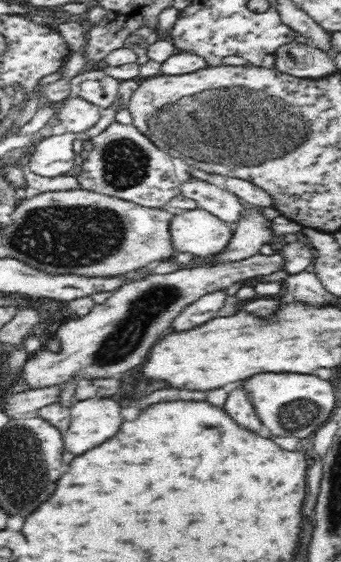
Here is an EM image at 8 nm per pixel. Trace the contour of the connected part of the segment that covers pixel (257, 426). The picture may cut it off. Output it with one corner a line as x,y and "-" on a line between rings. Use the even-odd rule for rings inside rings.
237,384
228,388
228,397
223,408
238,425
243,425
262,437
272,437
272,432
257,416
252,397
243,385

